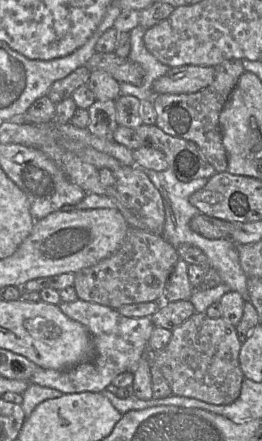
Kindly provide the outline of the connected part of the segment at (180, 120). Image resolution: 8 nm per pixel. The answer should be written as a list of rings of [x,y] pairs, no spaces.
[[[240,59],[224,61],[213,67],[214,80],[208,87],[195,93],[155,94],[152,103],[157,127],[171,136],[194,142],[217,172],[227,172],[227,153],[222,143],[219,115],[245,70]]]

